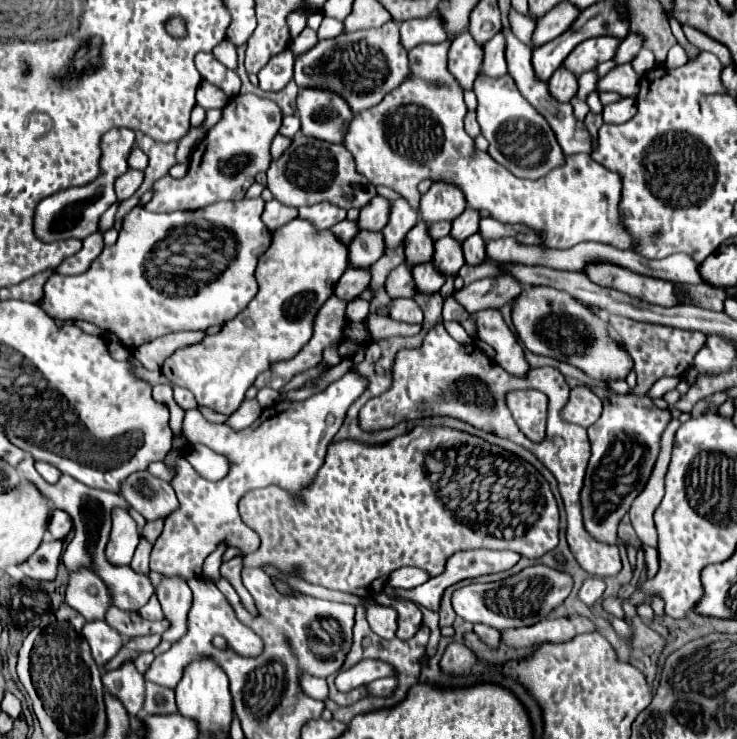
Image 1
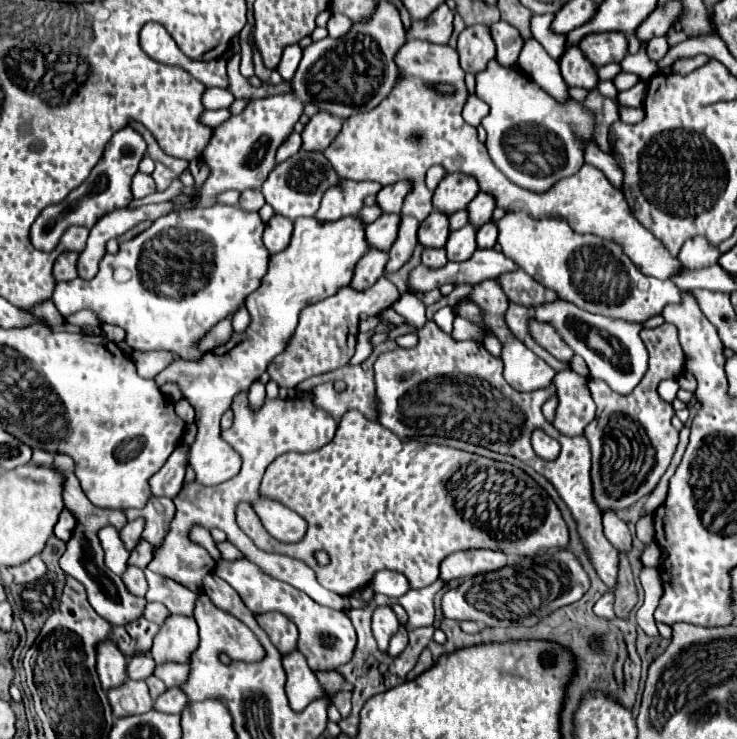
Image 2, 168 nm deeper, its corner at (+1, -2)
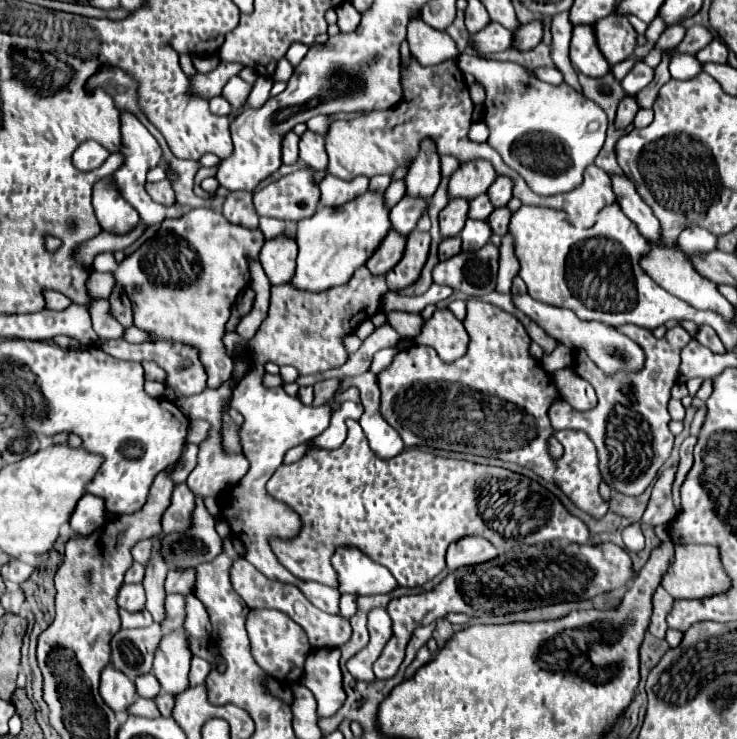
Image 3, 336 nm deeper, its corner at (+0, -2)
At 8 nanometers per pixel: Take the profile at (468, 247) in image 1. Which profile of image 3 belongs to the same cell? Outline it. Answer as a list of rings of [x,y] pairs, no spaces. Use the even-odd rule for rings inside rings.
[[[507,206],[493,210],[493,214],[489,216],[489,224],[491,224],[491,228],[493,228],[493,234],[499,234],[499,236],[505,236],[505,234],[507,234],[511,214],[513,214],[513,212],[511,212]]]

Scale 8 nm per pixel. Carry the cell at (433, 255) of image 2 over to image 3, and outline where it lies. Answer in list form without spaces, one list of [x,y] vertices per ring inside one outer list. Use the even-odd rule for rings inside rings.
[[[453,236],[453,238],[445,238],[439,246],[439,258],[451,258],[455,254],[461,252],[461,238],[459,236]]]

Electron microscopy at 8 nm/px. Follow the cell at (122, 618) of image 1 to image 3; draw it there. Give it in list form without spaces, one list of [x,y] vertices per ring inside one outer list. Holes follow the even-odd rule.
[[[157,624],[137,630],[121,628],[111,640],[111,666],[121,670],[129,680],[151,674],[153,656],[163,634]]]

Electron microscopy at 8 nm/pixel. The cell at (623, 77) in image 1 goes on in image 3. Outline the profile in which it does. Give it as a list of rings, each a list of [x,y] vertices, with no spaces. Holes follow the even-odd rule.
[[[639,62],[639,64],[621,80],[621,84],[623,84],[623,88],[625,88],[631,96],[635,96],[639,90],[643,90],[643,88],[653,80],[653,76],[655,76],[655,72],[653,72],[645,62]]]

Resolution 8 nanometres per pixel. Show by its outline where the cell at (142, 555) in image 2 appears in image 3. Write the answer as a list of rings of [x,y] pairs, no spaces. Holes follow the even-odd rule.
[[[135,562],[129,570],[127,570],[127,574],[125,574],[125,582],[127,584],[137,584],[137,582],[141,582],[141,578],[143,578],[143,574],[145,574],[145,568],[139,564],[139,562]]]

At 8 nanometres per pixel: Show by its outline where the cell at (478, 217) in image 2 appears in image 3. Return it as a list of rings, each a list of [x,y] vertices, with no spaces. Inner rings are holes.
[[[497,176],[497,180],[489,188],[489,196],[495,208],[507,206],[507,202],[513,198],[513,180],[505,176]]]

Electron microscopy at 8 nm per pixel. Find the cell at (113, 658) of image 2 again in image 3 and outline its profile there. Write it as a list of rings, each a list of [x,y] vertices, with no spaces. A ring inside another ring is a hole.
[[[107,666],[101,674],[99,692],[103,702],[117,714],[127,714],[127,708],[137,698],[135,684],[129,678],[125,678],[125,674],[121,674],[119,670],[113,670],[111,666]]]

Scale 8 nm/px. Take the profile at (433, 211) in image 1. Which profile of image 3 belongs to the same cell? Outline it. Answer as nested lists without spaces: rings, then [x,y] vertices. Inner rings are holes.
[[[485,160],[465,162],[465,166],[459,166],[457,172],[451,176],[449,196],[473,200],[485,194],[489,186],[495,182],[495,178],[497,178],[497,172],[493,170],[491,162],[485,162]]]

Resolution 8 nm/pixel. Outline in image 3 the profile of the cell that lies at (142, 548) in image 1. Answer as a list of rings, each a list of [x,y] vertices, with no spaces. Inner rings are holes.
[[[123,584],[117,594],[117,606],[129,612],[143,610],[145,606],[145,590],[143,584]]]

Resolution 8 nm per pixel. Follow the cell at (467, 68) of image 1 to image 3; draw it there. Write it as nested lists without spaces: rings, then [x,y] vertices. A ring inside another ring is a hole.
[[[491,22],[485,30],[481,30],[479,34],[473,36],[473,42],[479,52],[485,52],[485,54],[503,52],[503,50],[511,48],[513,34],[509,30],[505,30],[501,24]]]

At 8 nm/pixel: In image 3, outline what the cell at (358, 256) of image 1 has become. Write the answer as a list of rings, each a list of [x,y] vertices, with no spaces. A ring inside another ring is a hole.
[[[405,196],[399,204],[395,204],[391,208],[393,228],[407,236],[417,226],[421,214],[425,214],[427,208],[429,208],[427,198],[409,198],[409,196]]]

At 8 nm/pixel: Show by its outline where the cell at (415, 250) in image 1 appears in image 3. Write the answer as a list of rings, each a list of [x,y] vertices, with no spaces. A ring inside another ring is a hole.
[[[453,198],[449,202],[449,206],[439,214],[439,228],[441,228],[443,238],[455,236],[463,230],[465,220],[467,220],[467,212],[469,212],[469,200]]]

